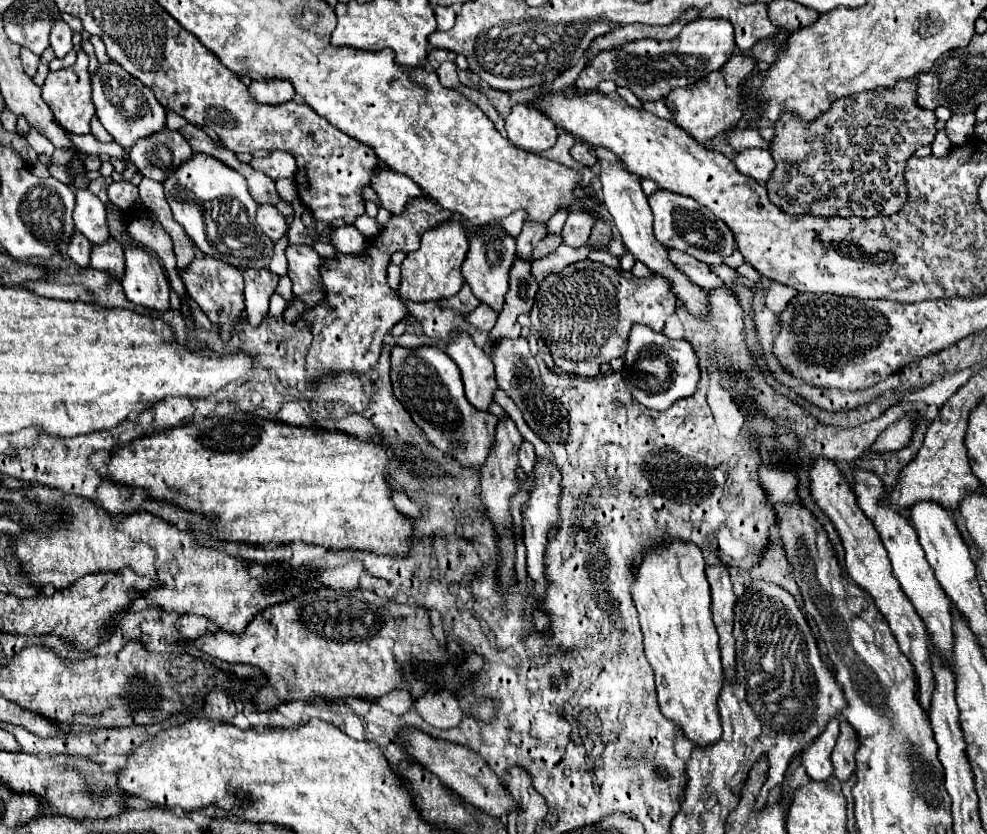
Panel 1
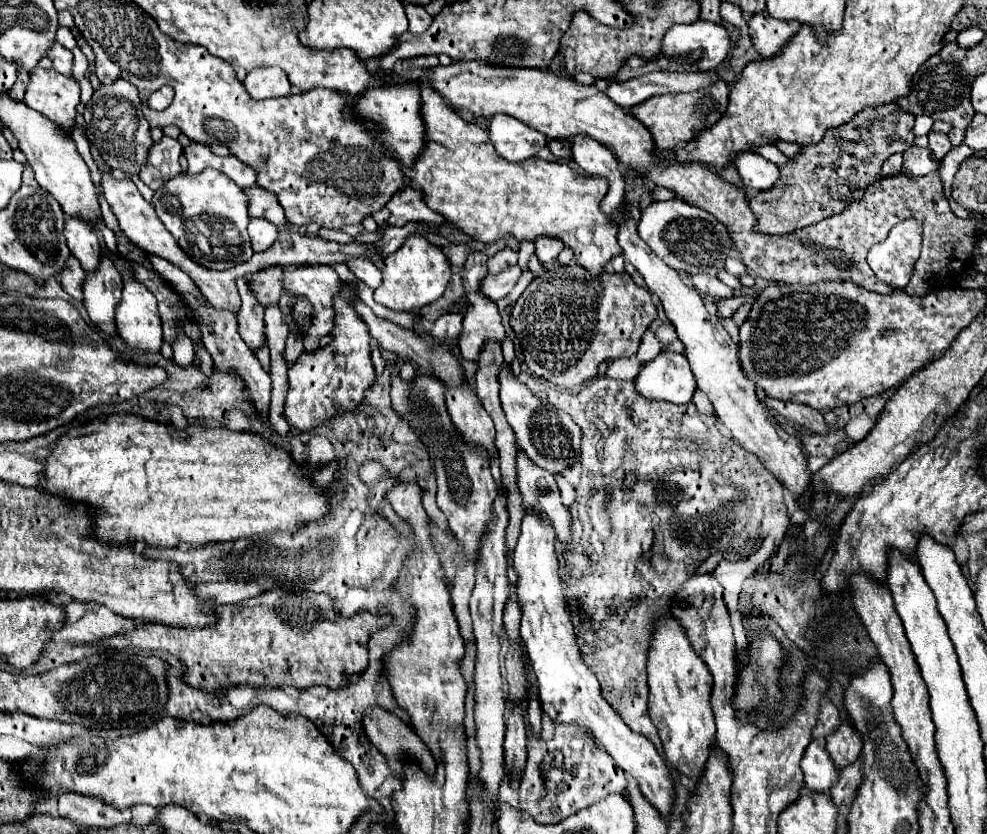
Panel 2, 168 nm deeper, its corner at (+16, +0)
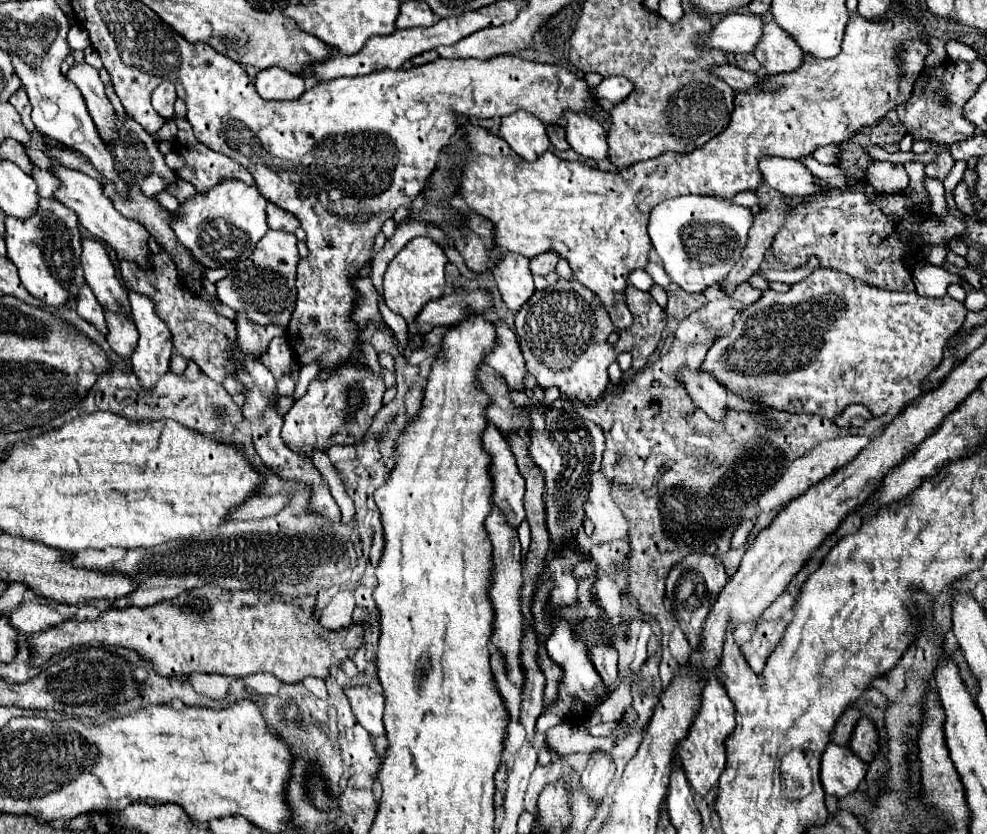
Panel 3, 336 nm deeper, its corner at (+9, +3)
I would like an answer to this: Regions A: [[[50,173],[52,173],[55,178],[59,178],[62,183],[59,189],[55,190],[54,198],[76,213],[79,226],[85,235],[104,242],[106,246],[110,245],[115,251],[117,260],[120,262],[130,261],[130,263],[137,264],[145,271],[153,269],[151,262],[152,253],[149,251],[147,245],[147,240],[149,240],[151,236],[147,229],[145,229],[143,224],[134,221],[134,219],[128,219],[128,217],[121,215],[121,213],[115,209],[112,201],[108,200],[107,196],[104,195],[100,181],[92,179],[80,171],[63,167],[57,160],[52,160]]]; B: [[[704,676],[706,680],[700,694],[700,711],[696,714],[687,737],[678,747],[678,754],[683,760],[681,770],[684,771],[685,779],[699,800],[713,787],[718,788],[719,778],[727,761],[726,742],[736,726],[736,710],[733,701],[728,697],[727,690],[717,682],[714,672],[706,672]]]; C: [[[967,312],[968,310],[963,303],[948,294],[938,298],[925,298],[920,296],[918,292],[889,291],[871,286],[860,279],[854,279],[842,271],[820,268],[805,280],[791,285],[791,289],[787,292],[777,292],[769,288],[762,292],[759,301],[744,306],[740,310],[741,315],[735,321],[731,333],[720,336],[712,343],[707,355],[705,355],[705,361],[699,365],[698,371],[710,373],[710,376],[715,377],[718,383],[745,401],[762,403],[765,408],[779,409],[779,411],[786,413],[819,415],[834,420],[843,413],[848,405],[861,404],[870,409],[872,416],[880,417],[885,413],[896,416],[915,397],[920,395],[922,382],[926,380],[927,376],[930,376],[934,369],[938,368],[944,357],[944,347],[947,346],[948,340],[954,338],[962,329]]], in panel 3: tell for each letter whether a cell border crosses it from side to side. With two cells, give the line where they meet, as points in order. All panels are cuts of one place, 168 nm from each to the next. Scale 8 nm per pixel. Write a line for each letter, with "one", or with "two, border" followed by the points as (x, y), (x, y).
A: one
B: one
C: one

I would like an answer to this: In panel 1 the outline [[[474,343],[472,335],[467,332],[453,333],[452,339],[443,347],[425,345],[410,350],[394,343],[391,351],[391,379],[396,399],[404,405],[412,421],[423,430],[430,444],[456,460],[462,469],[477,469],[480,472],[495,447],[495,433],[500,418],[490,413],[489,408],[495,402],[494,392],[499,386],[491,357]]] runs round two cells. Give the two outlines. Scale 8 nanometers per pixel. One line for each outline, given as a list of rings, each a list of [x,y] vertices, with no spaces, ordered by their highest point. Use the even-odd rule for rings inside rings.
[[[456,332],[443,347],[460,369],[468,403],[477,411],[489,412],[490,405],[495,402],[494,392],[499,388],[495,366],[484,349],[474,343],[471,334]]]
[[[392,344],[391,379],[396,399],[404,405],[412,421],[423,430],[430,444],[445,452],[462,469],[481,471],[495,447],[495,433],[500,418],[477,411],[466,399],[460,369],[442,346],[416,349]]]

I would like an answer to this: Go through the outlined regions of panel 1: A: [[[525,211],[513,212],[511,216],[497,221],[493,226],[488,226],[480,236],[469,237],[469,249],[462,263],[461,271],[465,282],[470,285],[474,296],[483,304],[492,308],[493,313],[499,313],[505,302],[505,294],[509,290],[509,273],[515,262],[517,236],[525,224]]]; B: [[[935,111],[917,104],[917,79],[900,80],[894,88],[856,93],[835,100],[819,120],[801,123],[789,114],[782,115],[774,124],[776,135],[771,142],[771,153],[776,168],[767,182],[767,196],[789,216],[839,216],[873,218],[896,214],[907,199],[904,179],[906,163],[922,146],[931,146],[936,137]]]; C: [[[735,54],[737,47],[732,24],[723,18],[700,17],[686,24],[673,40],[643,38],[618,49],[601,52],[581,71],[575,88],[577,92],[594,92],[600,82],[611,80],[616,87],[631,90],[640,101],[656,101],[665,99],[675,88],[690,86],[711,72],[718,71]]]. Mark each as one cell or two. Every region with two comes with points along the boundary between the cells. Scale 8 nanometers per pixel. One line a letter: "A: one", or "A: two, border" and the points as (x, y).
A: two, border (495, 224), (506, 232), (516, 239)
B: one
C: one

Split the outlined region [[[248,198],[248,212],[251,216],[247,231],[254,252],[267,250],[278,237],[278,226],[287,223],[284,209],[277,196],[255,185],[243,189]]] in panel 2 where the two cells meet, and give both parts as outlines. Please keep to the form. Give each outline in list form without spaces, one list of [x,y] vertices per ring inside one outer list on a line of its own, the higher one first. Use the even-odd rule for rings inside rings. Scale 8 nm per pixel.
[[[258,185],[243,189],[243,192],[249,201],[249,216],[266,219],[277,227],[287,223],[284,209],[272,192],[264,191],[264,188]]]
[[[250,218],[247,231],[254,252],[267,250],[278,237],[277,226],[266,219]]]

